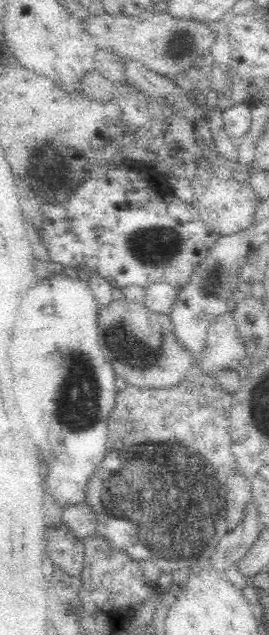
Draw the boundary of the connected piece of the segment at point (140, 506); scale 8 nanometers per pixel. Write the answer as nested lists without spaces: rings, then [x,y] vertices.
[[[197,360],[186,369],[177,383],[164,388],[145,388],[127,384],[119,384],[114,402],[109,412],[106,430],[107,441],[105,442],[104,458],[98,463],[85,486],[83,503],[93,513],[94,530],[92,535],[101,538],[107,548],[114,552],[125,554],[130,558],[139,561],[147,569],[160,560],[180,560],[186,562],[186,568],[190,569],[195,565],[202,565],[213,557],[221,538],[228,532],[223,522],[226,506],[227,480],[232,474],[232,460],[230,454],[230,439],[227,433],[229,425],[229,413],[231,406],[231,390],[229,382],[213,377],[202,371]]]

